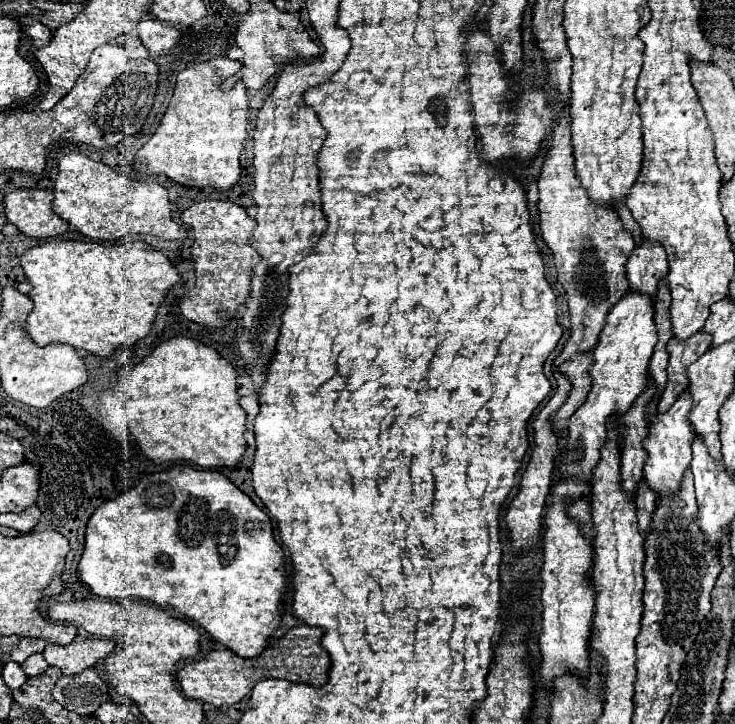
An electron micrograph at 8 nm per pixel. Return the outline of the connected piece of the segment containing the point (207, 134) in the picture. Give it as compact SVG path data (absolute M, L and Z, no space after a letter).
M214 58L182 70L162 124L138 150L134 170L166 174L170 180L184 186L230 190L240 180L240 152L248 126L248 96L242 82L228 92L222 92L220 84L240 68L242 66L236 60Z

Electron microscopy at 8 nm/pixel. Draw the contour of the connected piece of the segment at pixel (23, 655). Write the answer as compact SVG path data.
M22 638L22 642L12 650L12 660L22 664L28 656L34 652L42 652L46 646L46 640L34 640L34 638Z

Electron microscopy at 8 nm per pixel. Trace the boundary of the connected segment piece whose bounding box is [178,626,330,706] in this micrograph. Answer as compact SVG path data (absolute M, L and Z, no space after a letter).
M296 626L292 630L288 630L288 634L280 640L274 640L258 658L240 658L236 656L232 650L212 650L204 660L198 662L190 662L186 666L182 666L178 670L178 682L182 686L182 692L192 698L192 700L202 700L208 702L212 706L222 706L222 704L236 704L240 700L244 700L250 692L252 686L262 680L262 678L284 678L290 682L300 682L300 684L310 684L310 686L324 686L328 682L328 670L330 670L330 660L328 660L328 652L322 648L320 640L322 640L324 630L322 628L314 628L314 626Z

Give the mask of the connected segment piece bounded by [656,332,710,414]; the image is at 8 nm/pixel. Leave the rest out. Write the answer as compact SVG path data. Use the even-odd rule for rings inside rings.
M696 332L694 336L690 336L690 340L674 340L672 338L668 342L668 354L670 354L668 368L666 368L668 382L658 400L658 410L656 410L658 414L668 412L668 408L676 402L680 392L688 388L686 370L708 348L710 348L710 336L706 336L706 332Z

